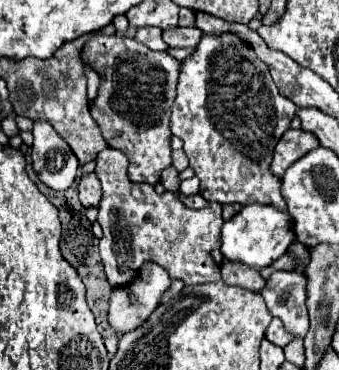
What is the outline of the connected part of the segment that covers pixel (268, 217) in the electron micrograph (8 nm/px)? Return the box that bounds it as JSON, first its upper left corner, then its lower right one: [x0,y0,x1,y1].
[222,205,292,269]

